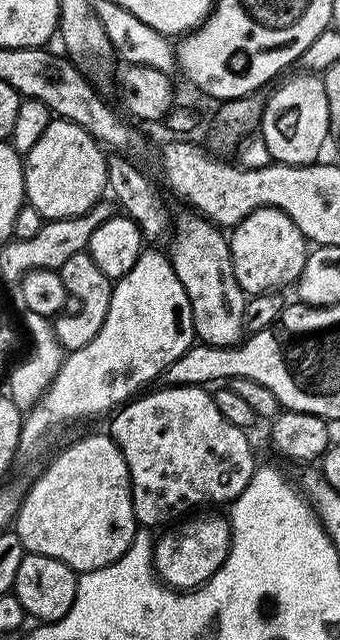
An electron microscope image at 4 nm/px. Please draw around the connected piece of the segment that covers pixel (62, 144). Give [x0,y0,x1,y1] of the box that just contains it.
[23,117,108,220]

